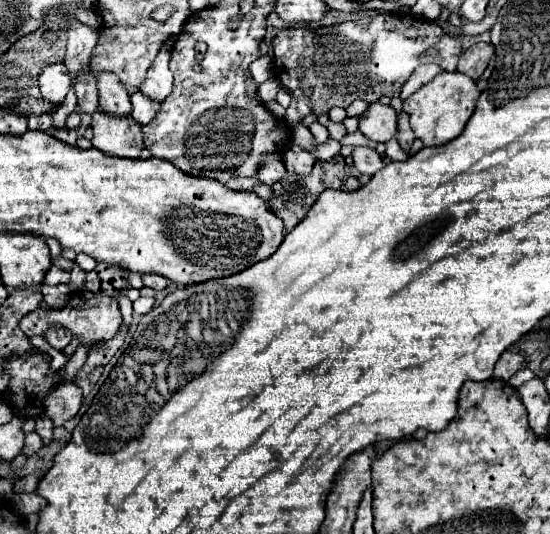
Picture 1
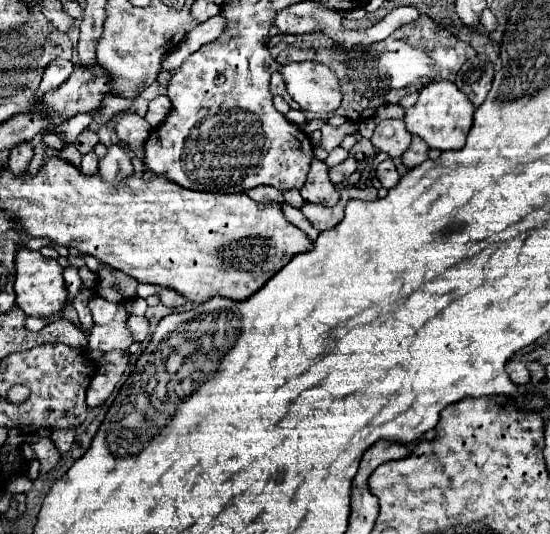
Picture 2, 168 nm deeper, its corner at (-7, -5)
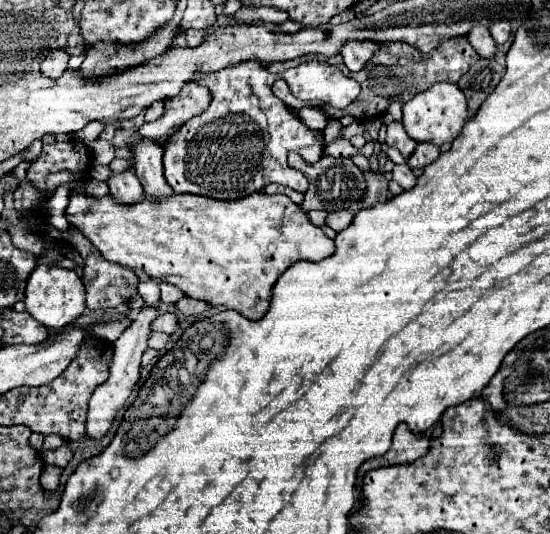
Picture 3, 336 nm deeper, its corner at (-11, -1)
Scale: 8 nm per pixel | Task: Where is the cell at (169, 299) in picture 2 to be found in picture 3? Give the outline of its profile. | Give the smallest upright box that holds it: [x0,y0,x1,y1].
[175,298,209,316]

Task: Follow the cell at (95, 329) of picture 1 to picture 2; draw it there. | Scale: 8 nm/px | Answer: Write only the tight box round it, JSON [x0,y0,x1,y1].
[127,316,149,342]

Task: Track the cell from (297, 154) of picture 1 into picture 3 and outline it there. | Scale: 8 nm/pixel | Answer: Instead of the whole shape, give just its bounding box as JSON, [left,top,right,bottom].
[301,156,365,210]

